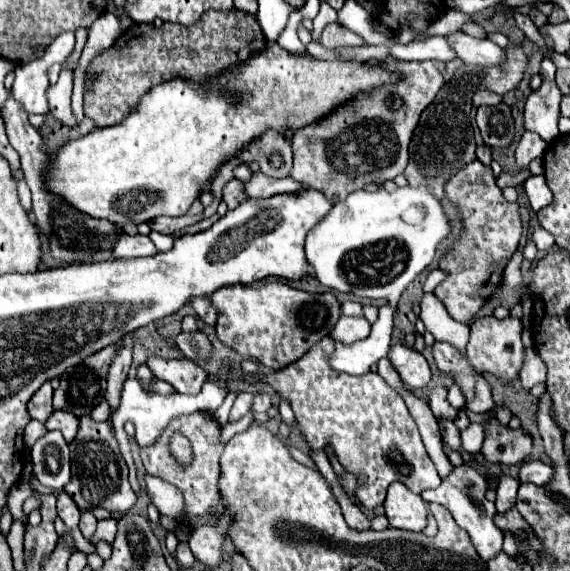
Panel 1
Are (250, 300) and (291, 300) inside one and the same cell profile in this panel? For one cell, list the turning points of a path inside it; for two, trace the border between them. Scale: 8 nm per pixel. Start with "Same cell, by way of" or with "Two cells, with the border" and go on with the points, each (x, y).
Same cell, by way of (263, 307)

